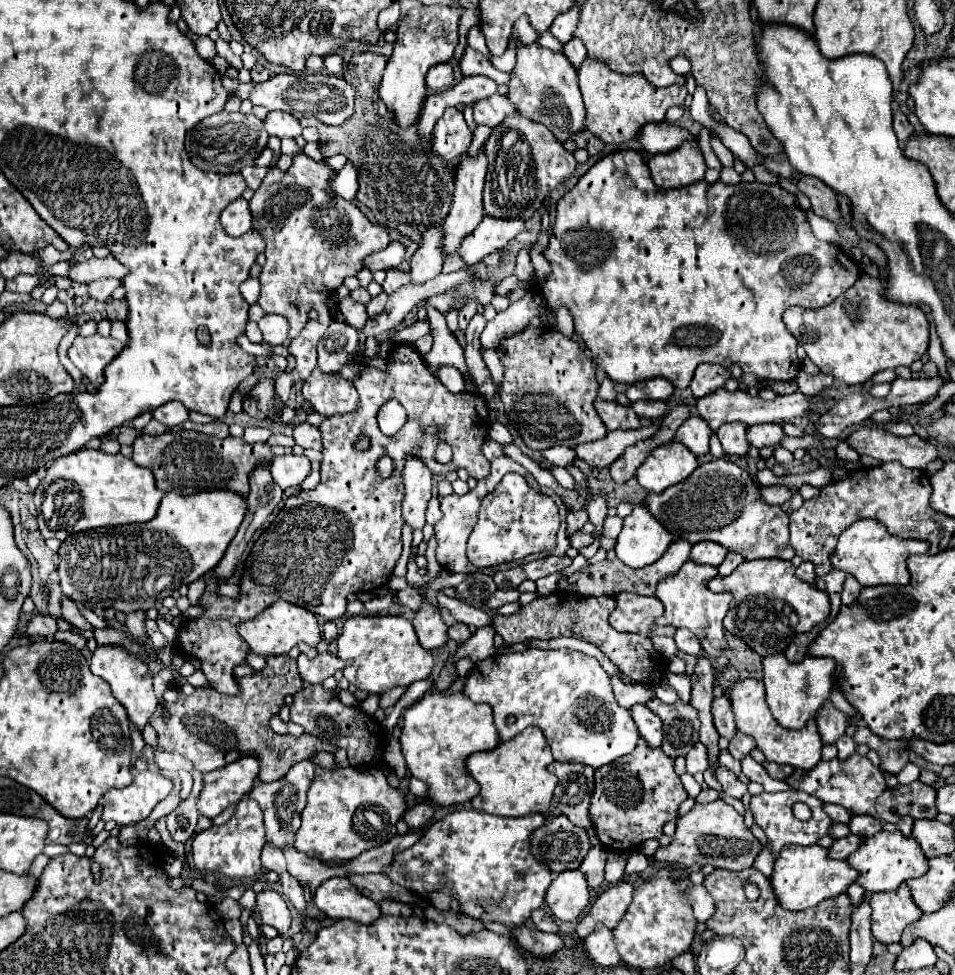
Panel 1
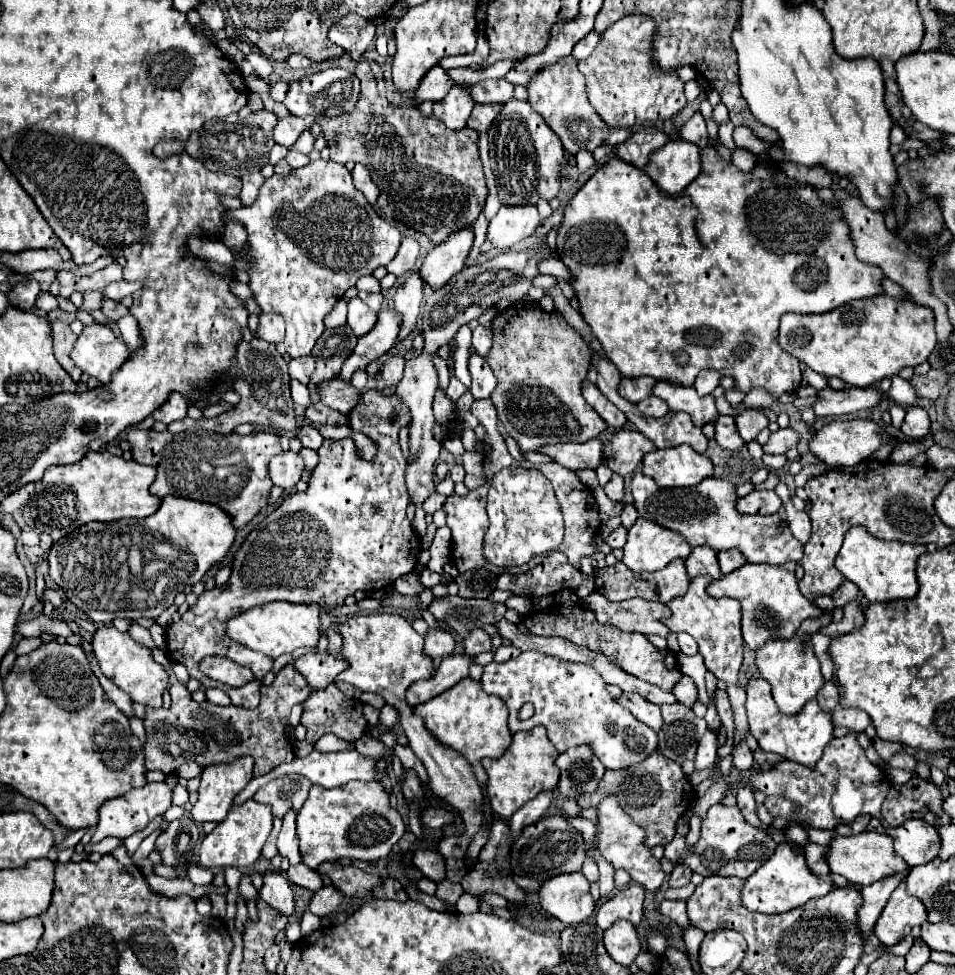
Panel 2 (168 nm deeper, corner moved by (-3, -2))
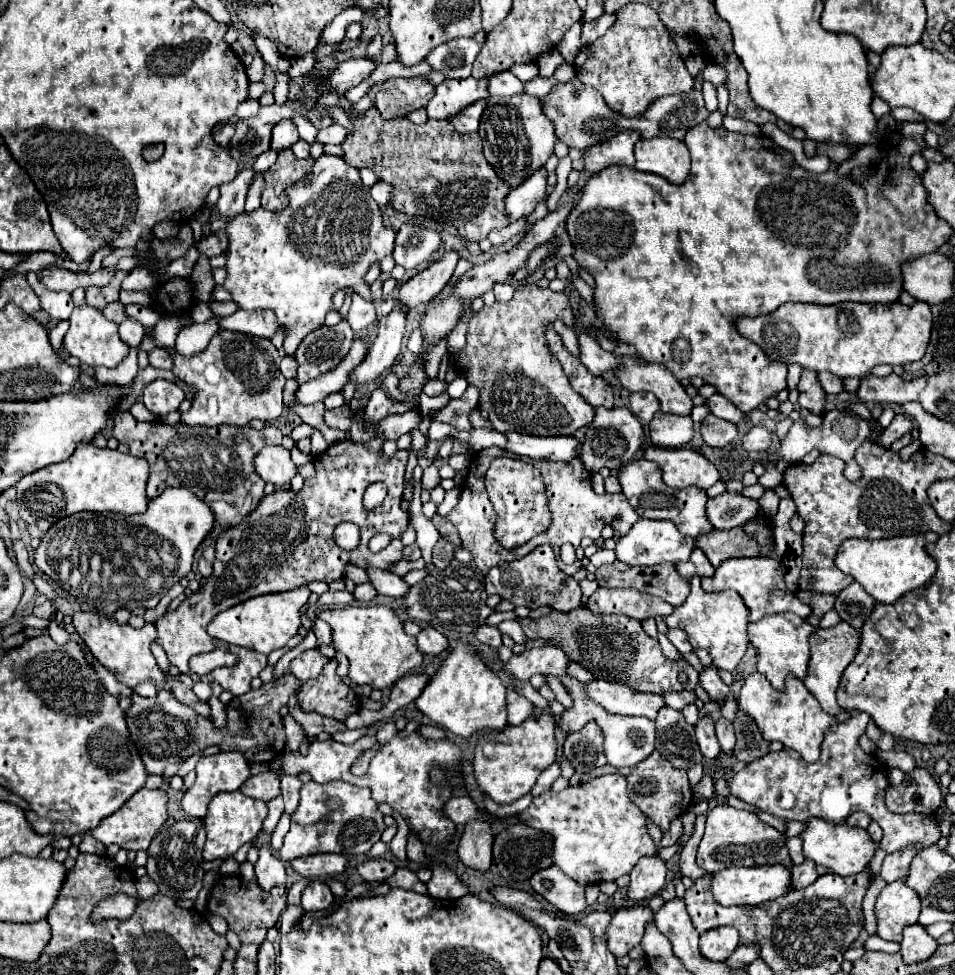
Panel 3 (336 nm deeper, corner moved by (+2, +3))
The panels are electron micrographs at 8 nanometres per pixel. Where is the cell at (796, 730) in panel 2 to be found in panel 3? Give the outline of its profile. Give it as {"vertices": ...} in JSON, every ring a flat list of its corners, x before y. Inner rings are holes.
{"vertices":[[754,672,744,680,744,686,738,696,738,706,744,714,752,716,756,726,760,728,762,736,768,742,782,742,786,748,796,750,806,762,816,762,820,756,820,744,824,732,836,722,836,716,824,712,818,700,808,692,802,680,788,676,784,692,778,692,770,686,764,674]]}

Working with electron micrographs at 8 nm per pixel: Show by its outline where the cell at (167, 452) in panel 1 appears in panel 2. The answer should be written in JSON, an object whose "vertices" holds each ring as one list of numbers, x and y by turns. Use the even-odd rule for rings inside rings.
{"vertices":[[131,427,127,441,135,461,157,469,157,479,151,485,153,495,161,499,165,495,177,495,217,505,231,517,235,529,245,527,255,515,267,509,269,491,273,487,267,465,273,455,283,451,279,435,267,431,257,435,221,435,193,427,189,435,185,431,173,435,169,431,157,433,153,429,141,431]]}

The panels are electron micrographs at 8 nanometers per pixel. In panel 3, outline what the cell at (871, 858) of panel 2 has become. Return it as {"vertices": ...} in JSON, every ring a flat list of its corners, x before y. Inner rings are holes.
{"vertices":[[820,818,808,820,808,830,802,834,802,842,804,842,806,858,810,858,814,864,822,864,830,868,834,874,840,874,840,876,862,872,878,848,878,844,868,836,864,828,856,828,848,824,830,824]]}

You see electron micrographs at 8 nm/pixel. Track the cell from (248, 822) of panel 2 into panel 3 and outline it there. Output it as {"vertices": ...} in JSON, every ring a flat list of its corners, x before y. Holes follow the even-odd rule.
{"vertices":[[240,790,216,794,208,806,208,814,204,816,204,826,206,826,208,836,206,836,202,858,204,860,226,860,232,854,236,854,236,850,242,844,252,842,260,834,266,814,268,814,268,808,262,800,244,796]]}

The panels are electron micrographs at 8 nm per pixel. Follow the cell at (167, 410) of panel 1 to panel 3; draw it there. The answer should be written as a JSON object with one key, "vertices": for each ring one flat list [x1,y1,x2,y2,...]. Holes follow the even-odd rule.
{"vertices":[[154,380,144,388,142,394,142,402,144,406,154,412,158,418,176,412,180,408,180,404,184,402,184,392,178,384,168,382,168,380]]}

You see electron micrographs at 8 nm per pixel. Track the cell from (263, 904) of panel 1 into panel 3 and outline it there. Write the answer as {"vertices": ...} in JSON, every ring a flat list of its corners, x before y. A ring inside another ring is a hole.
{"vertices":[[264,846,260,848,260,858,254,864,256,870,256,878,260,888,264,888,264,892,270,892,276,884,286,884,286,872,284,872,284,862,274,858,274,852]]}

